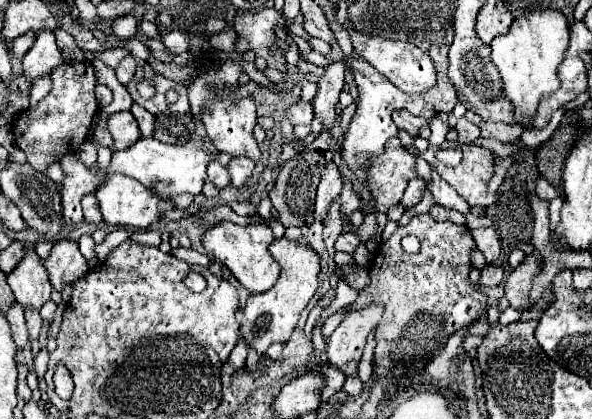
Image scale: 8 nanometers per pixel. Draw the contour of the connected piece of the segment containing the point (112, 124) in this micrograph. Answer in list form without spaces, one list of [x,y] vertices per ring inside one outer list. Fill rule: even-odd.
[[[118,111],[110,115],[108,131],[114,139],[114,149],[128,149],[140,139],[138,123],[130,111]]]

